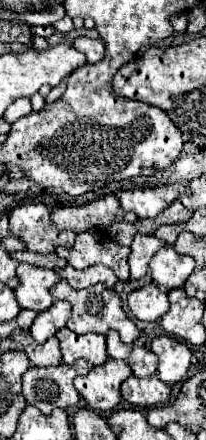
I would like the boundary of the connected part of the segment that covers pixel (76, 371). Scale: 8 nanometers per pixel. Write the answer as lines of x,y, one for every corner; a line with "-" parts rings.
79,359
73,365
55,367
31,367
23,375
23,395
29,405
35,405
41,413
51,413
53,409
67,409
77,405
79,393
73,387
77,375
87,375
93,367

